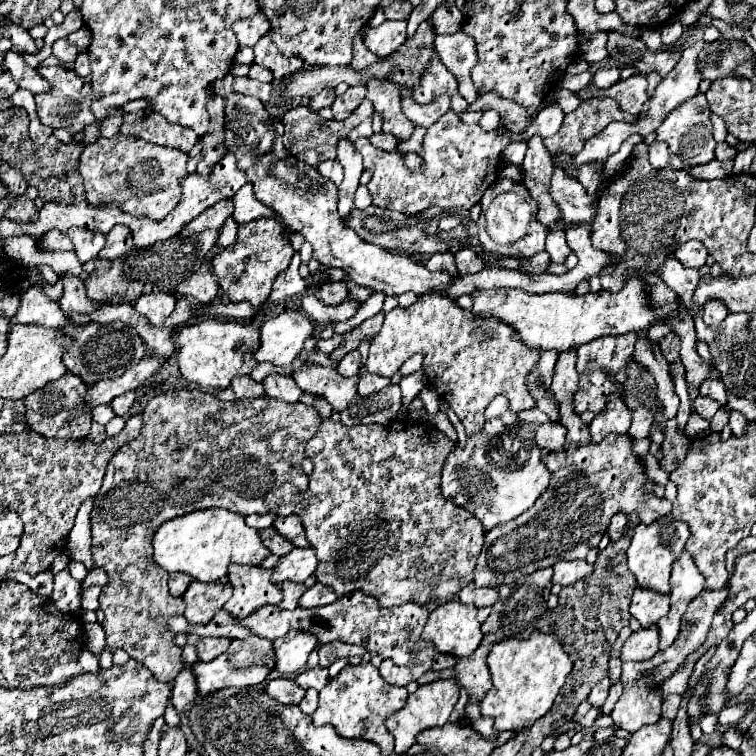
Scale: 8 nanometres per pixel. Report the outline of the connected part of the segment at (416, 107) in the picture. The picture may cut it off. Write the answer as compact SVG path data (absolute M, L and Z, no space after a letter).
M410 94L402 98L402 110L408 120L412 120L416 126L432 126L446 110L450 108L448 96L438 96L430 104L418 104Z

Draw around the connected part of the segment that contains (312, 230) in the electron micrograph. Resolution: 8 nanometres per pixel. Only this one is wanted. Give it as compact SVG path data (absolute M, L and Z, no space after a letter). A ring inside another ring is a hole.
M234 92L228 94L224 100L224 144L228 152L236 156L236 166L240 166L248 182L254 186L256 200L280 214L290 230L300 232L312 244L314 256L320 260L320 264L330 268L342 268L356 284L372 288L376 292L384 292L386 296L400 296L408 290L424 294L432 292L434 288L446 288L450 284L450 274L430 272L420 262L392 254L376 244L368 244L354 230L346 228L336 210L338 188L332 182L324 180L316 168L304 166L304 162L292 158L288 150L278 144L280 140L276 140L276 136L282 134L282 122L270 116L260 100ZM262 146L272 146L272 150L262 154ZM280 162L286 166L286 172L276 174L274 170Z

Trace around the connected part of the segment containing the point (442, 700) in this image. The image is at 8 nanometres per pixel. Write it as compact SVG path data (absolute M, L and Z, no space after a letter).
M438 680L438 682L432 682L432 684L420 686L414 694L408 696L408 702L406 702L404 710L392 714L386 720L386 728L396 738L396 754L406 754L408 748L416 742L416 736L422 730L434 728L434 726L444 726L448 722L450 712L454 708L454 704L458 702L458 690L460 688L454 680Z

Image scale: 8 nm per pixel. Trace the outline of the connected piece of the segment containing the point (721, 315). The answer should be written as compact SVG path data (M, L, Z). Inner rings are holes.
M712 298L704 304L704 322L708 326L718 326L726 316L728 316L728 308L724 306L724 302Z

